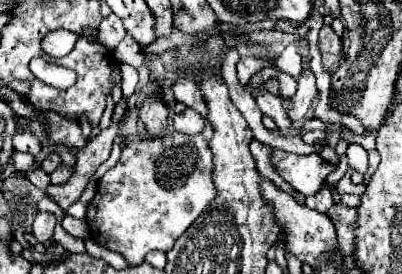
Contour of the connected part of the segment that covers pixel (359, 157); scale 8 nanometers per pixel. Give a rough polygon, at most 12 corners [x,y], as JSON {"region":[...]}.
{"region":[[349,144],[347,160],[353,172],[369,168],[367,150]]}

